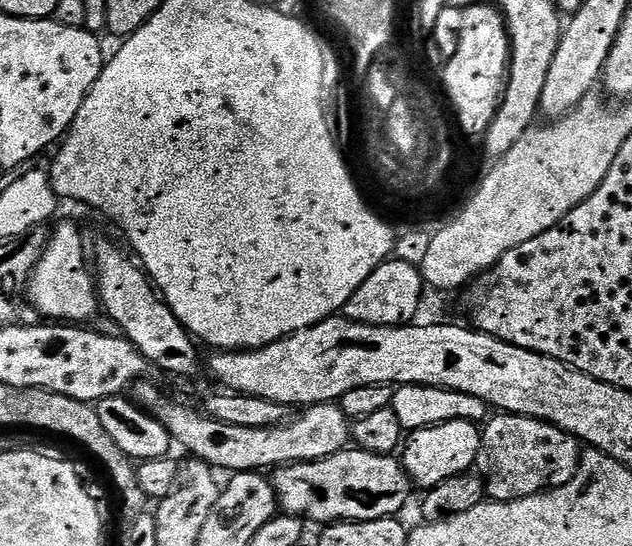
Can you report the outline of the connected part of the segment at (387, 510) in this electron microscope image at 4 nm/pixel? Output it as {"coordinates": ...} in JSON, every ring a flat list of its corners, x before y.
{"coordinates":[[347,447,319,461,279,468,273,474,272,484,281,512,307,522,319,521,322,527,340,521,371,521,401,514,410,497,412,482,401,460,386,456,360,447]]}

